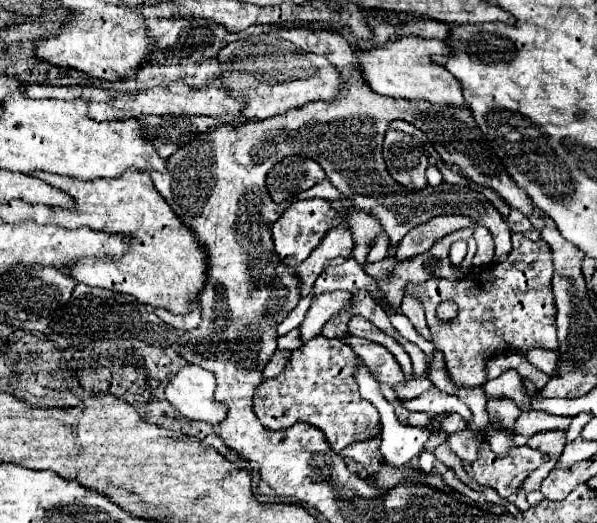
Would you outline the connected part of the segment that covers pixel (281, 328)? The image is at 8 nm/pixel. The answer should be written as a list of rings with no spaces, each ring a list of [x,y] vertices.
[[[311,294],[305,296],[305,298],[301,298],[299,306],[297,306],[297,308],[295,308],[295,310],[277,326],[277,334],[279,334],[279,336],[285,336],[287,332],[291,332],[293,328],[297,328],[297,326],[301,324],[301,320],[303,320],[307,308],[309,308],[309,302],[311,302]]]

